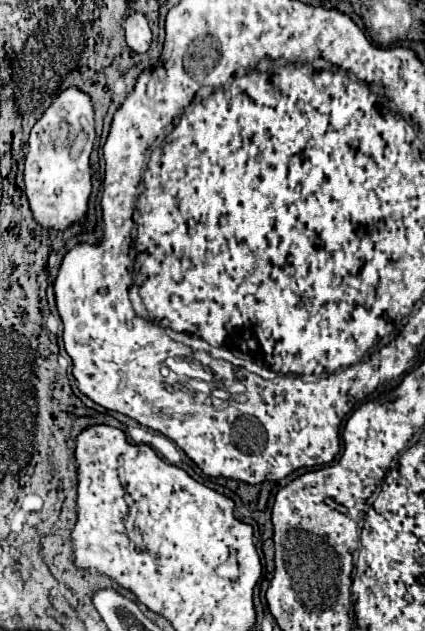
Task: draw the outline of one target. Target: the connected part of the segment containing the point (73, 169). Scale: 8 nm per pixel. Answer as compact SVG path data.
M71 86L63 90L53 104L43 112L43 116L35 122L29 134L29 152L25 156L25 186L27 198L33 210L35 220L45 228L67 228L73 222L81 220L87 212L87 202L91 196L91 170L89 170L89 154L95 140L95 124L93 124L93 102L91 96Z

